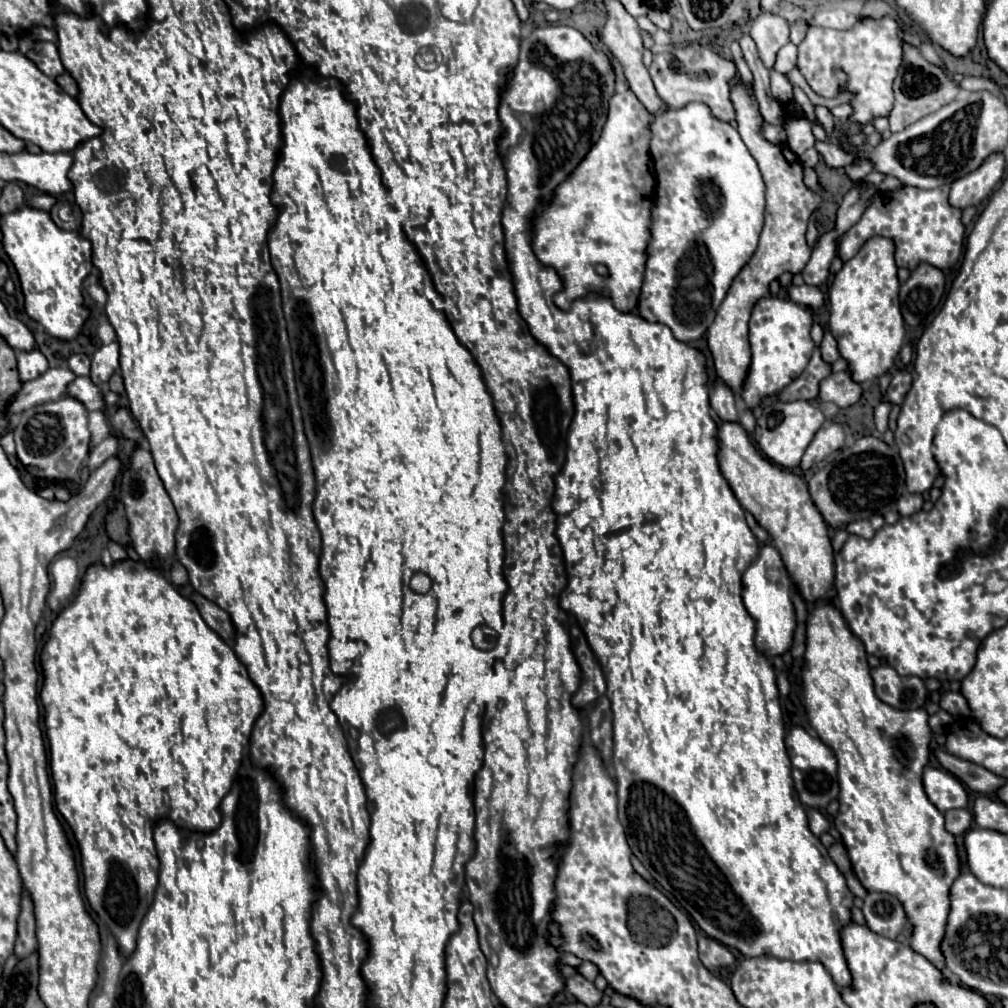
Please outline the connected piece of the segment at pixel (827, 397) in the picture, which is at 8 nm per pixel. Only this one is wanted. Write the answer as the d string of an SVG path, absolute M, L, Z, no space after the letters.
M834 372L820 384L820 400L832 402L838 408L848 408L856 404L862 396L862 388L852 380L850 372Z

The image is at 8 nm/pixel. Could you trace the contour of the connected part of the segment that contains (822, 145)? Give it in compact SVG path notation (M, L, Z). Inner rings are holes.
M816 140L814 148L824 156L826 164L832 166L832 168L850 166L858 158L858 154L852 154L848 150L842 150L840 146L834 146L834 144L828 144L828 142L820 142L820 140Z

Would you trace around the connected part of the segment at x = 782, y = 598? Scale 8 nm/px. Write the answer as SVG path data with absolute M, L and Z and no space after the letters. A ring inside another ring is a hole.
M772 544L762 546L760 556L750 568L744 572L744 606L748 614L756 622L756 646L766 656L784 654L792 646L792 636L796 630L794 606L790 600L790 576L782 564L778 550Z

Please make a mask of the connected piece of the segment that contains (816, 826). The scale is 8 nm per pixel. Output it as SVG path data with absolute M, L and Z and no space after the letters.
M808 808L806 812L808 812L808 820L810 820L810 830L816 836L824 834L828 830L828 818L820 810L816 810L816 808Z

